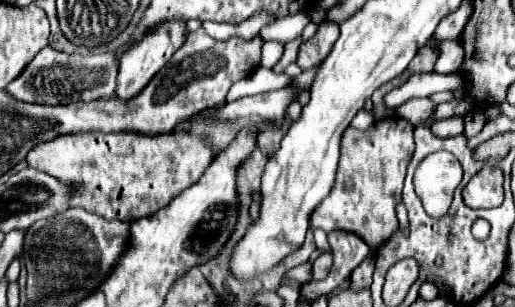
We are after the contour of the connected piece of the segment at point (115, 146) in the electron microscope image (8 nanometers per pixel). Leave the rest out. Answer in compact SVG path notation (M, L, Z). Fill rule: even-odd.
M68 133L56 137L56 141L44 141L36 145L36 149L28 151L26 163L34 169L46 171L62 181L78 183L76 197L72 197L70 205L82 207L88 213L96 213L104 219L120 219L134 221L146 215L156 213L164 205L168 205L176 195L180 195L186 187L194 185L204 169L212 163L212 149L204 145L202 139L192 133L166 133L166 135L138 135L138 133Z

